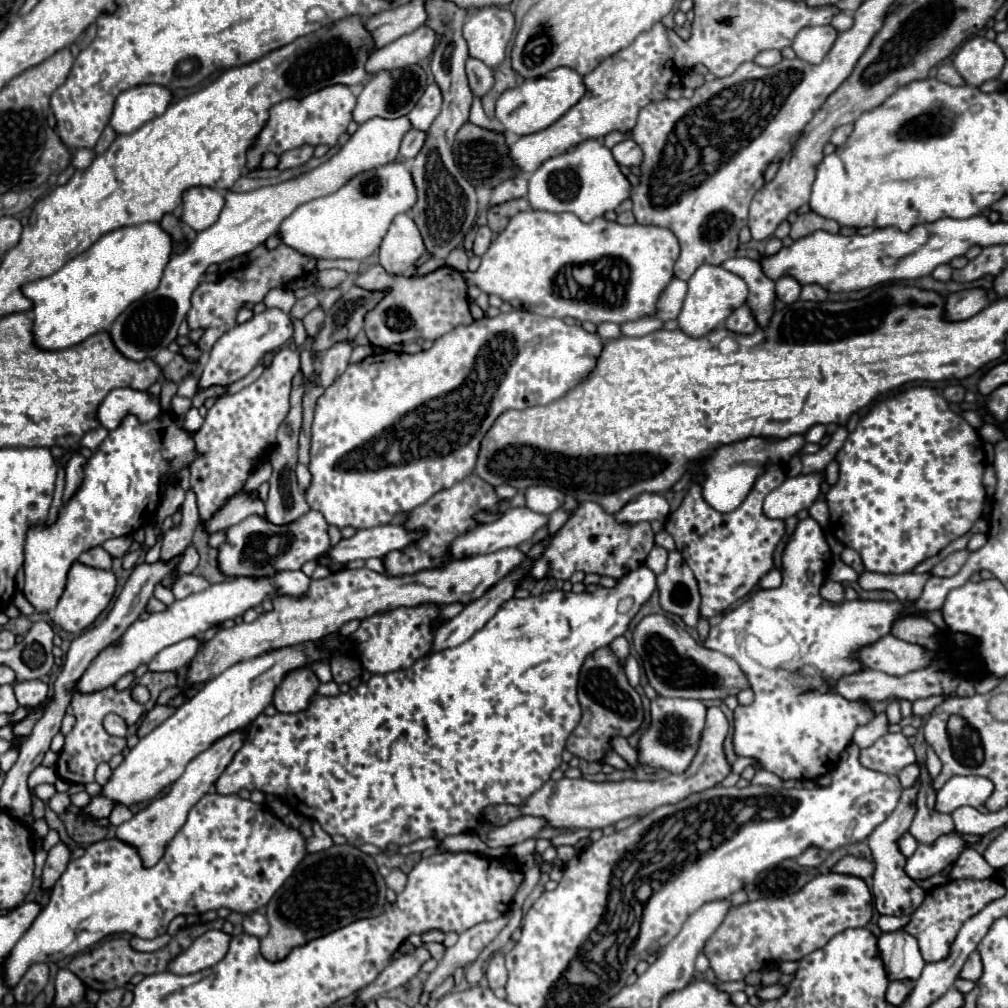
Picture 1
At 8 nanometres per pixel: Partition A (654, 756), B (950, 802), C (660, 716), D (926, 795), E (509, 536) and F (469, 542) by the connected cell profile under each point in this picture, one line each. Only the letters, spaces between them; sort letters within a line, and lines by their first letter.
A C
B
D
E F

